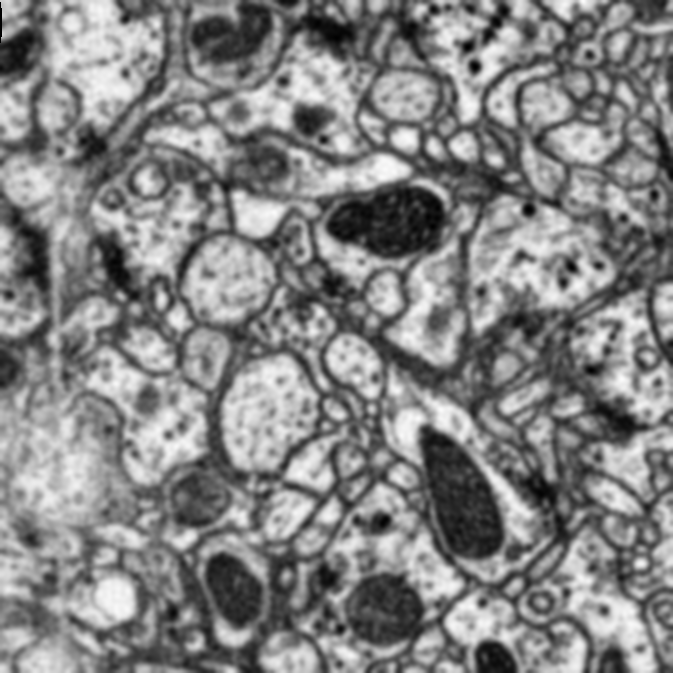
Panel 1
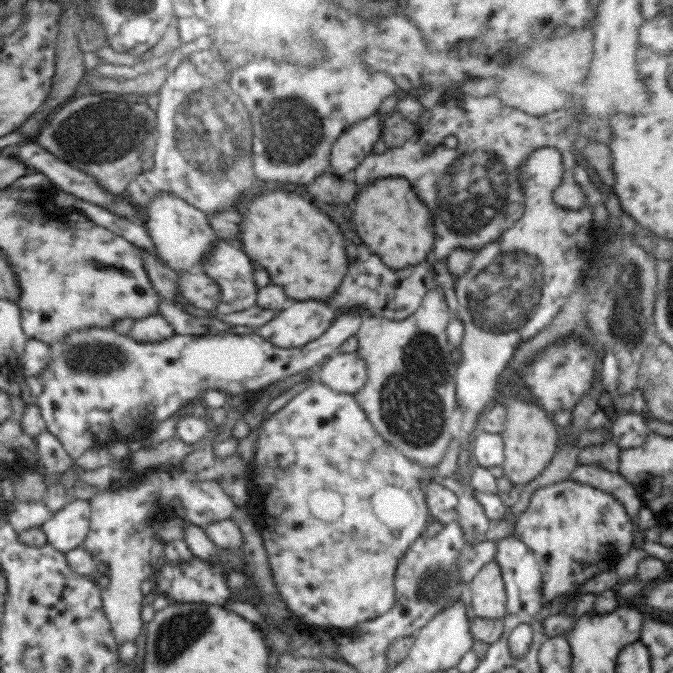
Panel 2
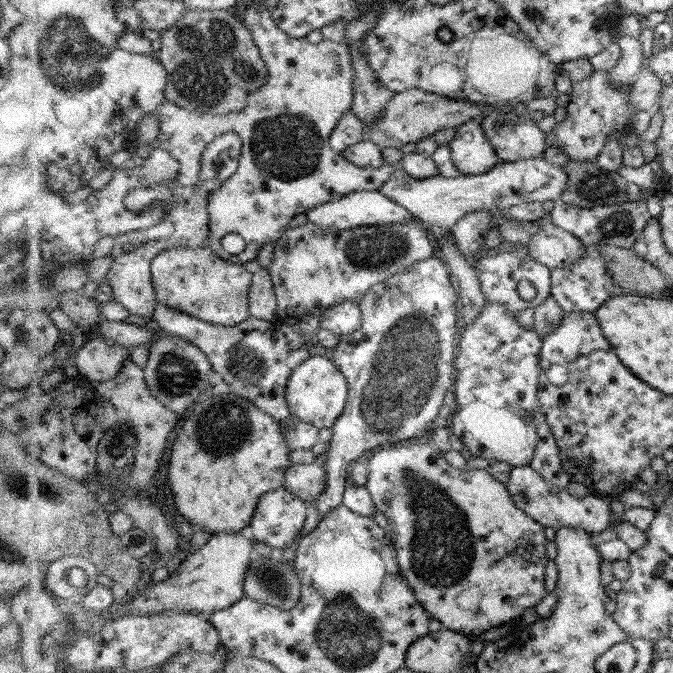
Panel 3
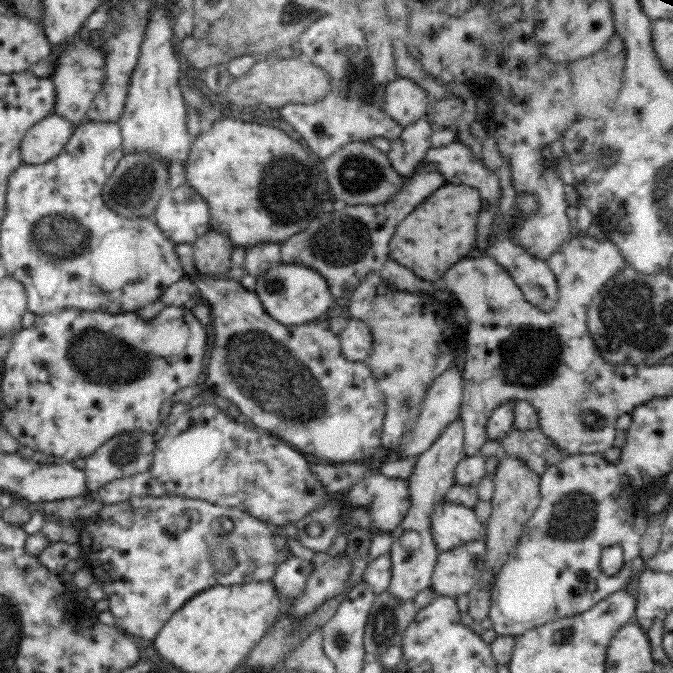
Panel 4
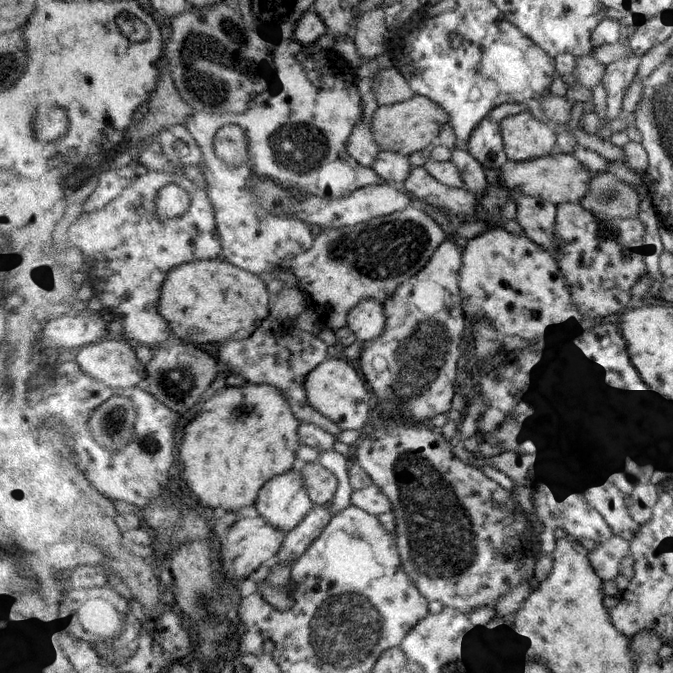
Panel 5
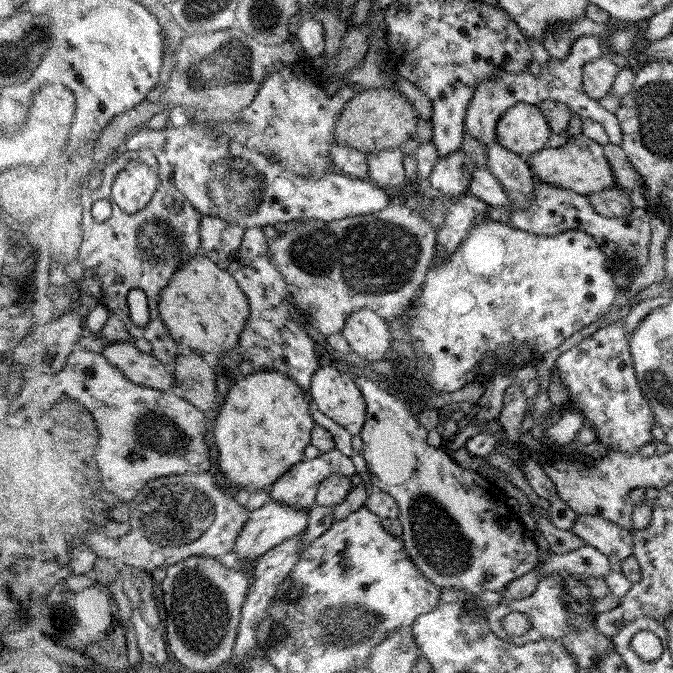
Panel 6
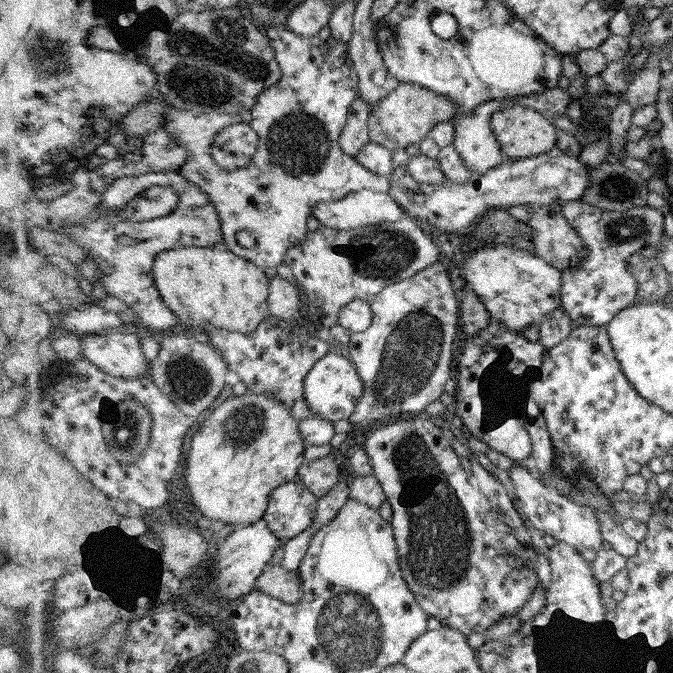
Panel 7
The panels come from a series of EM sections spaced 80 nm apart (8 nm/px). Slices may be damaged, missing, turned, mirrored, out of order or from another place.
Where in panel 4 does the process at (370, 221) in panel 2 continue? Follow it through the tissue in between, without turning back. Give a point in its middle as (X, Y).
(439, 233)

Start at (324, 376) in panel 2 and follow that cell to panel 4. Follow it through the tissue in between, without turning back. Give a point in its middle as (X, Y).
(354, 343)

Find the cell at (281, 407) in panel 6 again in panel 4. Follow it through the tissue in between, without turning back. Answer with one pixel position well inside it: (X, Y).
(259, 187)

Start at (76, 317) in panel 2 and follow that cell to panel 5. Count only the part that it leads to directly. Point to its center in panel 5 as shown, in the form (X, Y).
(350, 605)

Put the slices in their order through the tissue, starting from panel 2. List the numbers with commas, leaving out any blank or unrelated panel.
2, 6, 1, 5, 7, 3, 4

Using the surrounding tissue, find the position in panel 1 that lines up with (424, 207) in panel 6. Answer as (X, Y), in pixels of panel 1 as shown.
(444, 174)

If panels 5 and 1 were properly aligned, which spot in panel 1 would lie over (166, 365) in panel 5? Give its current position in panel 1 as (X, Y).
(191, 344)

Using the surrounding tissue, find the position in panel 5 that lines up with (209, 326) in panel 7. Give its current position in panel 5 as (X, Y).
(201, 330)

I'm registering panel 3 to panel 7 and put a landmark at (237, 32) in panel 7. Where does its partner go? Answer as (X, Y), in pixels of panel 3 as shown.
(229, 32)

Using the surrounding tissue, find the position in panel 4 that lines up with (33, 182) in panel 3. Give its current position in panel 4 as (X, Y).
(591, 110)

